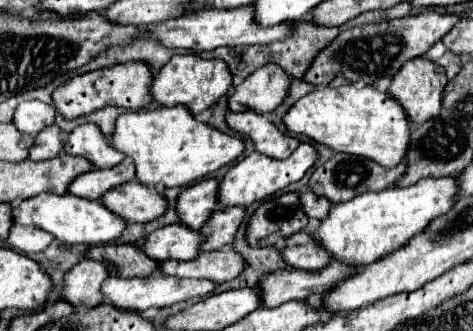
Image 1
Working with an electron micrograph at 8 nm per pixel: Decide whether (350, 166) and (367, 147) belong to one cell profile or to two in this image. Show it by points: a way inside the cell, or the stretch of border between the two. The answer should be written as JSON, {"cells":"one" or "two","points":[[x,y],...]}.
{"cells":"two","points":[[335,153],[346,153],[350,156],[364,157],[382,165],[382,168],[393,168],[399,165],[399,163],[404,162]]}

